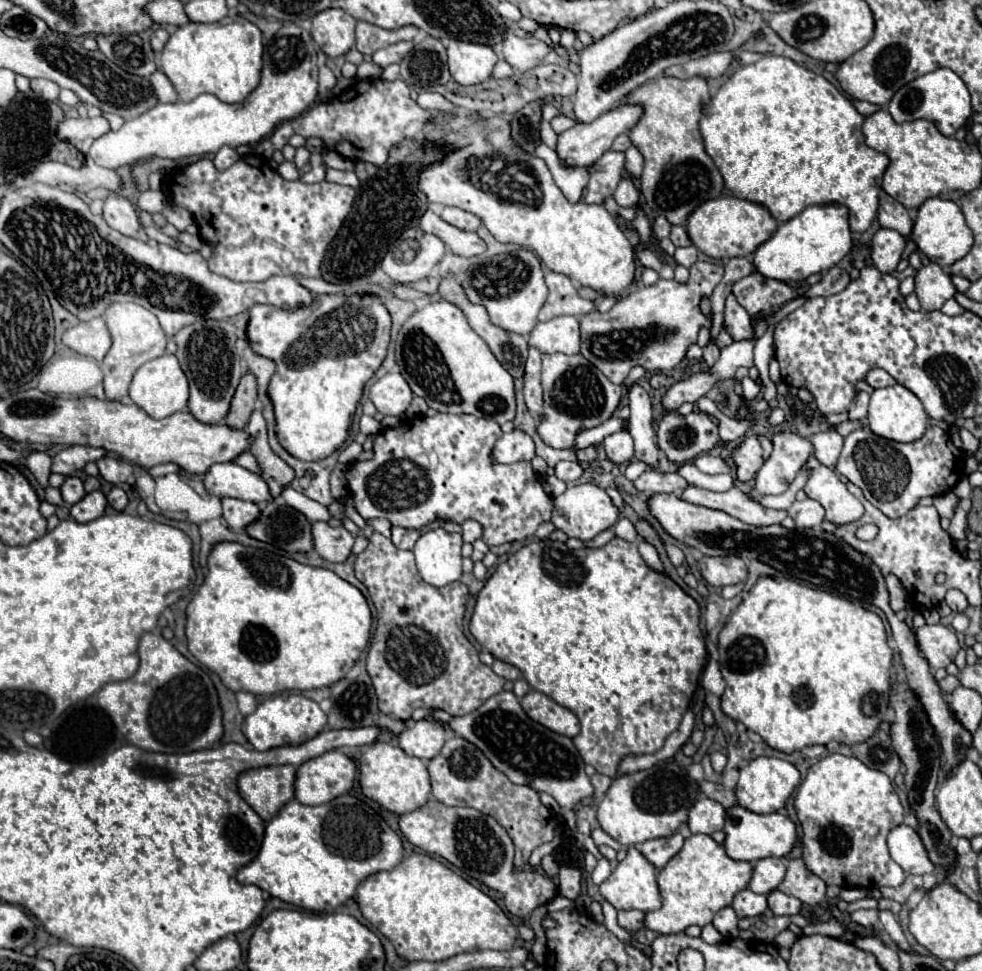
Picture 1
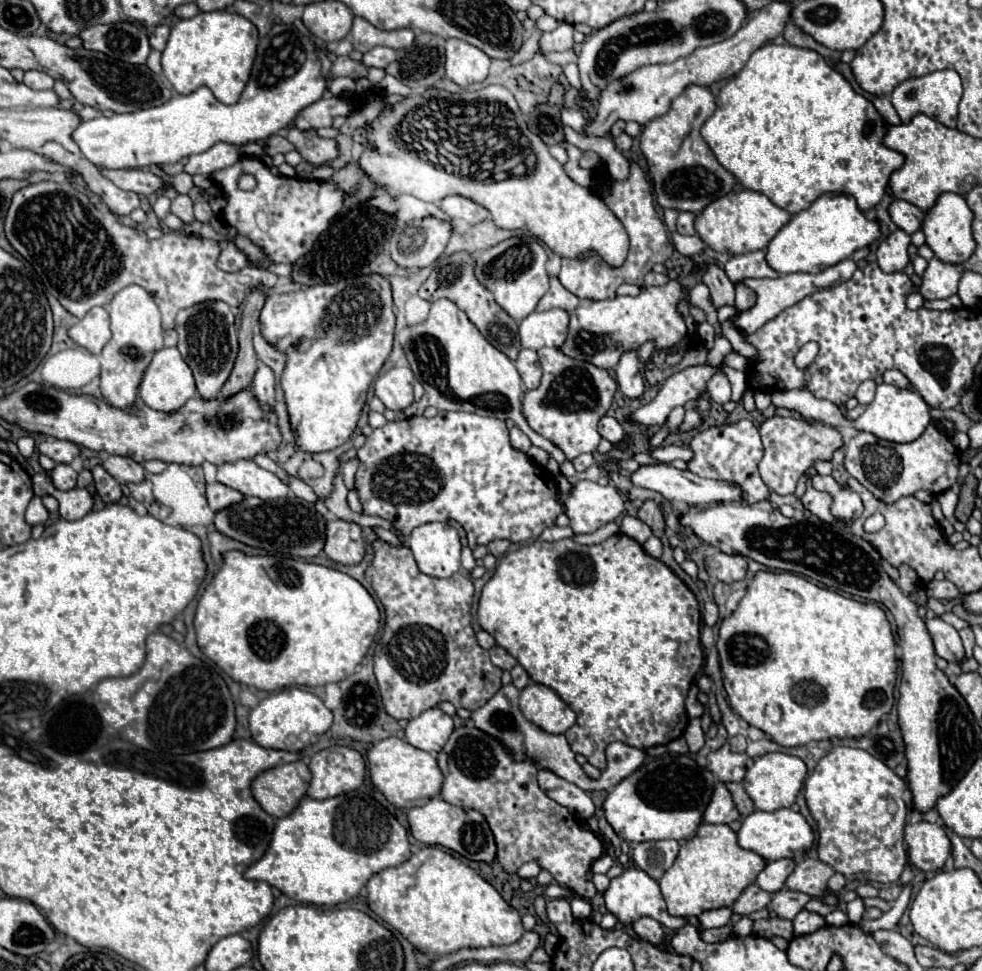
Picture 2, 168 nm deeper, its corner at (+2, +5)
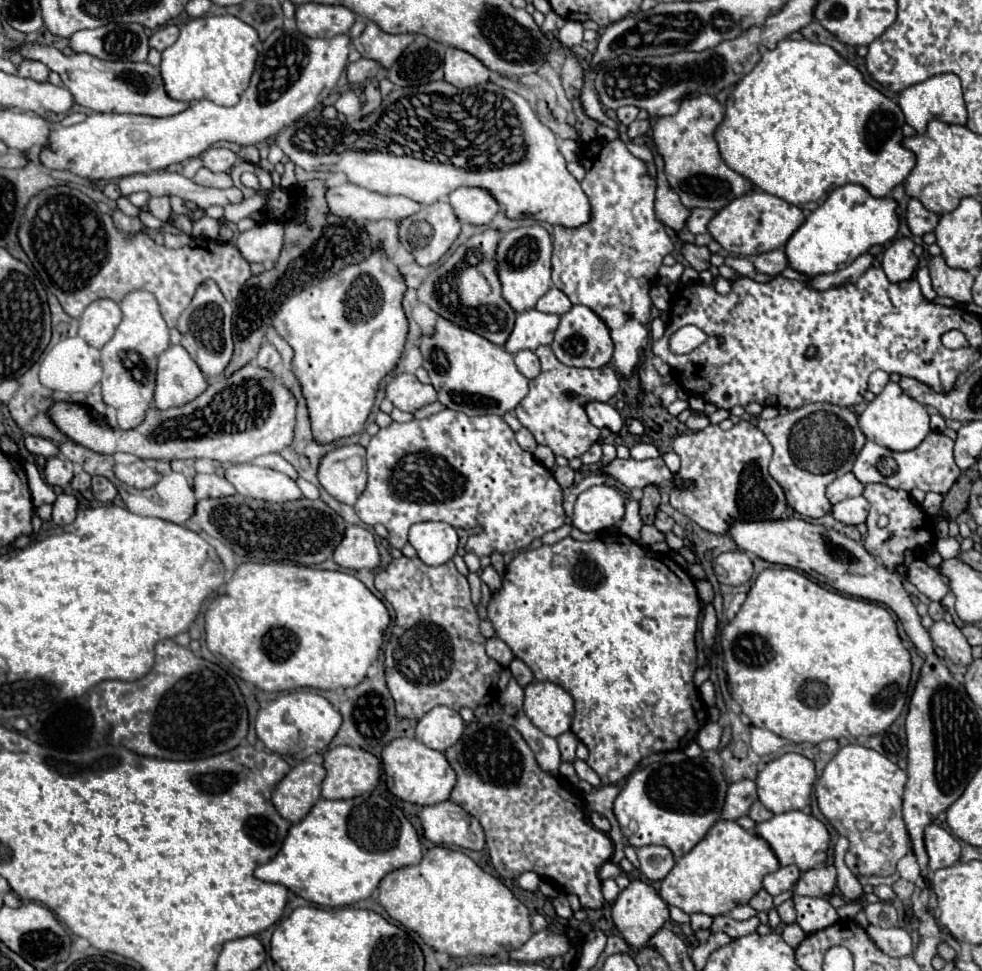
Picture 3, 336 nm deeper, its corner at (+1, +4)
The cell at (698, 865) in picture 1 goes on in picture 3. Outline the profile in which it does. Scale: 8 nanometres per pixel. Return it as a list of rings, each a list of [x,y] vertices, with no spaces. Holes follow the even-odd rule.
[[[718,819],[712,829],[708,829],[706,837],[690,853],[680,857],[672,871],[664,877],[660,897],[688,915],[726,915],[734,907],[746,905],[760,891],[764,875],[776,871],[778,867],[780,863],[776,855],[762,837],[742,829],[734,821]]]

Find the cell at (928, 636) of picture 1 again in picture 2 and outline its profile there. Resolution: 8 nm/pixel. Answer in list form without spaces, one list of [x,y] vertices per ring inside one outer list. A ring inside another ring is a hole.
[[[941,618],[925,620],[925,624],[927,624],[927,630],[933,638],[937,656],[945,658],[947,662],[963,662],[965,660],[965,650],[963,650],[961,638],[951,624],[943,622]]]

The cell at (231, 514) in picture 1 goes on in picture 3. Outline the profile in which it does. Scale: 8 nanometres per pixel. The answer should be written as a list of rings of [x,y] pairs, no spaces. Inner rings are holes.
[[[196,475],[194,477],[194,493],[198,499],[208,499],[208,497],[230,497],[236,493],[234,485],[228,483],[220,475]]]

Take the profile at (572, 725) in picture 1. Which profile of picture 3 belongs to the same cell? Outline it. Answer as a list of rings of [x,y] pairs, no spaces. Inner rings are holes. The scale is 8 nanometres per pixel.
[[[532,681],[524,687],[524,713],[544,735],[558,737],[570,731],[574,701],[560,685]]]

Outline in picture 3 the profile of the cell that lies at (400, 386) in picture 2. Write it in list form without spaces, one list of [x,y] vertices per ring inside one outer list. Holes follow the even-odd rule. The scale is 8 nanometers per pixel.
[[[400,373],[386,385],[386,397],[394,403],[396,409],[414,413],[416,409],[434,403],[436,391],[432,385],[422,385],[416,375]]]

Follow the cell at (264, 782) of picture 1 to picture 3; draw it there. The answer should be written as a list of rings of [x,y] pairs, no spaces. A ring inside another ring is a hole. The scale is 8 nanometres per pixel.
[[[302,761],[292,767],[272,793],[272,805],[290,823],[298,823],[320,799],[320,785],[326,771],[314,761]]]

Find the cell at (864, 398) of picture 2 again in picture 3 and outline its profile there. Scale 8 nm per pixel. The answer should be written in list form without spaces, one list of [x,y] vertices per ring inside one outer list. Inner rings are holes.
[[[874,371],[874,373],[870,375],[870,379],[868,379],[868,391],[874,393],[874,395],[878,395],[878,393],[884,389],[886,383],[888,383],[888,373],[884,373],[884,371]]]

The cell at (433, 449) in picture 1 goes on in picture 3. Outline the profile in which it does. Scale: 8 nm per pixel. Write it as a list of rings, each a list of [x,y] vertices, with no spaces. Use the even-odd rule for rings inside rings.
[[[444,409],[428,419],[412,419],[408,423],[390,423],[388,427],[380,429],[368,443],[368,449],[366,449],[366,463],[368,463],[368,485],[364,489],[364,493],[358,497],[356,505],[354,505],[354,511],[356,515],[366,523],[366,525],[376,525],[376,523],[382,523],[390,537],[388,539],[392,543],[392,547],[396,549],[402,549],[406,543],[408,543],[408,529],[414,525],[414,523],[420,523],[420,521],[446,521],[450,523],[452,527],[460,527],[460,529],[472,529],[472,527],[482,527],[482,533],[478,535],[470,535],[468,537],[468,545],[466,545],[466,551],[468,553],[476,553],[478,557],[482,555],[490,555],[494,551],[498,553],[508,553],[508,551],[520,551],[524,547],[528,547],[534,539],[540,539],[544,533],[548,531],[554,531],[558,529],[560,525],[564,525],[564,519],[566,519],[566,513],[564,513],[564,507],[562,507],[562,487],[558,485],[558,481],[554,479],[554,475],[528,451],[520,449],[520,445],[516,443],[514,439],[514,431],[506,425],[506,421],[502,417],[496,417],[496,415],[482,415],[482,417],[468,417],[464,413],[456,413],[452,409]]]

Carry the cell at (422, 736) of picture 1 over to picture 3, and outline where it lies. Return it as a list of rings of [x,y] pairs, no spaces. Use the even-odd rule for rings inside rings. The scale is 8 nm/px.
[[[434,707],[416,725],[416,739],[436,751],[446,751],[464,733],[464,721],[450,707]]]

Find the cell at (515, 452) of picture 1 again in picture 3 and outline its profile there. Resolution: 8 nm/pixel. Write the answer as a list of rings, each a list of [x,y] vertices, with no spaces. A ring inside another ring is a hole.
[[[524,427],[516,433],[516,441],[518,441],[518,445],[520,445],[524,451],[528,451],[528,453],[532,453],[532,451],[536,449],[536,445],[538,445],[536,439],[532,437],[532,433],[530,433],[528,429],[524,429]]]

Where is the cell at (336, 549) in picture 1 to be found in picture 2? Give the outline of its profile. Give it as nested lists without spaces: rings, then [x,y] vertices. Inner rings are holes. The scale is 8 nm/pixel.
[[[331,520],[327,522],[327,540],[325,554],[339,564],[353,566],[359,564],[365,556],[365,538],[355,522]]]

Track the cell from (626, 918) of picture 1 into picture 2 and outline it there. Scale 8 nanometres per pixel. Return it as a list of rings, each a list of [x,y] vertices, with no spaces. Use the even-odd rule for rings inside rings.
[[[639,918],[633,922],[633,930],[637,932],[639,938],[651,942],[653,946],[659,946],[659,948],[665,948],[667,942],[665,942],[665,934],[663,934],[663,928],[657,920],[653,918]]]

